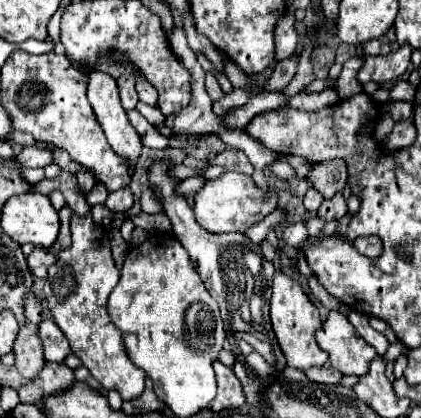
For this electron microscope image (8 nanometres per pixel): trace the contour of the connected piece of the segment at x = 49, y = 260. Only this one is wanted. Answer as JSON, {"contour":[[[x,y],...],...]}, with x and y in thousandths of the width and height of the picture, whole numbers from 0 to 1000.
{"contour":[[[83,591],[78,605],[64,615],[64,629],[69,629],[74,653],[78,653],[83,663],[93,663],[93,667],[112,667],[112,644],[116,644],[116,634],[126,634],[131,624],[135,624],[135,615],[131,615],[121,600],[102,596],[102,591]]]}

